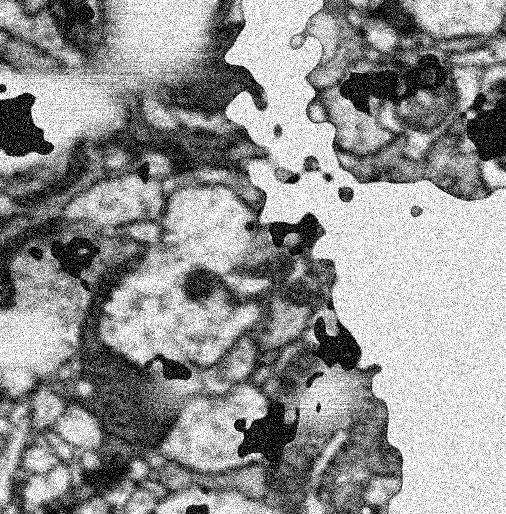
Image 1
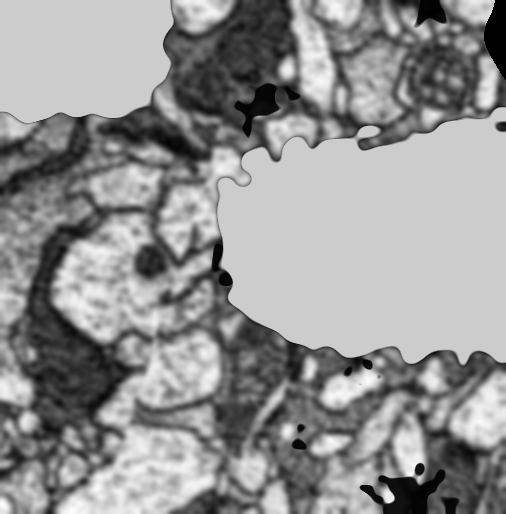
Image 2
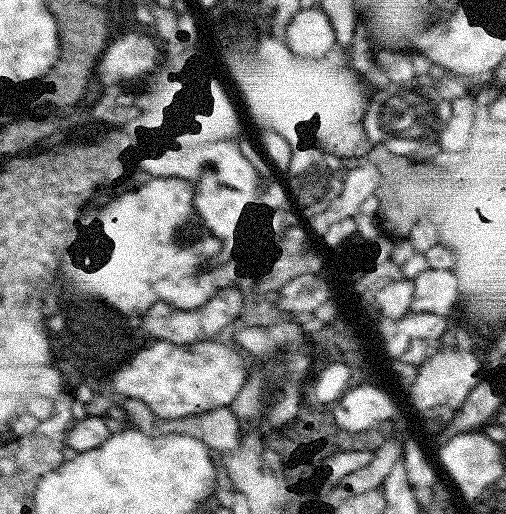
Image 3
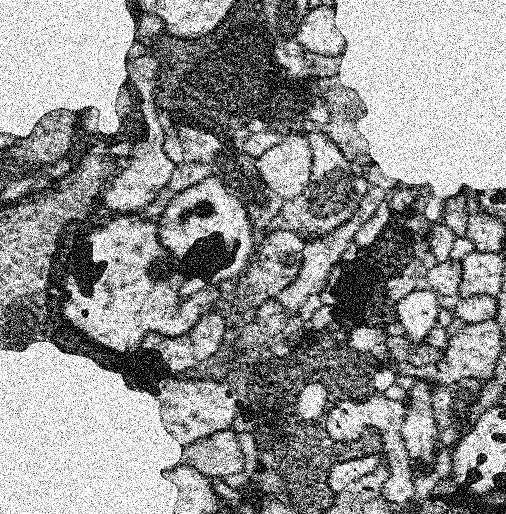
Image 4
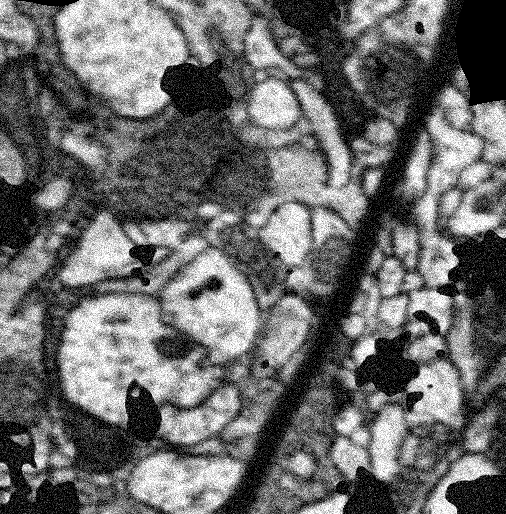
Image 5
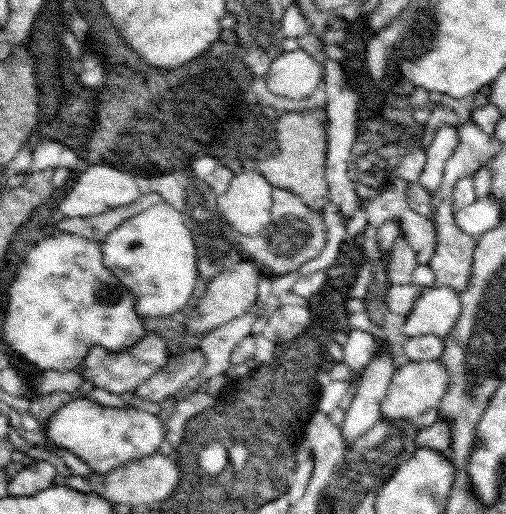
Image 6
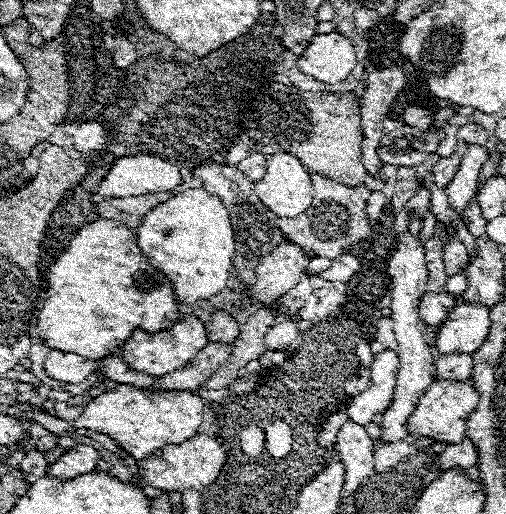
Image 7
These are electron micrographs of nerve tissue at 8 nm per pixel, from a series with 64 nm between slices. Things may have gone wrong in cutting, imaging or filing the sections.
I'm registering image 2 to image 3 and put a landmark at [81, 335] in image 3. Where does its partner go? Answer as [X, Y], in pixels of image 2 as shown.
[57, 370]

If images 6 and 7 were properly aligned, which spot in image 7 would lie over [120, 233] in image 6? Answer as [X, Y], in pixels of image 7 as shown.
[159, 216]

